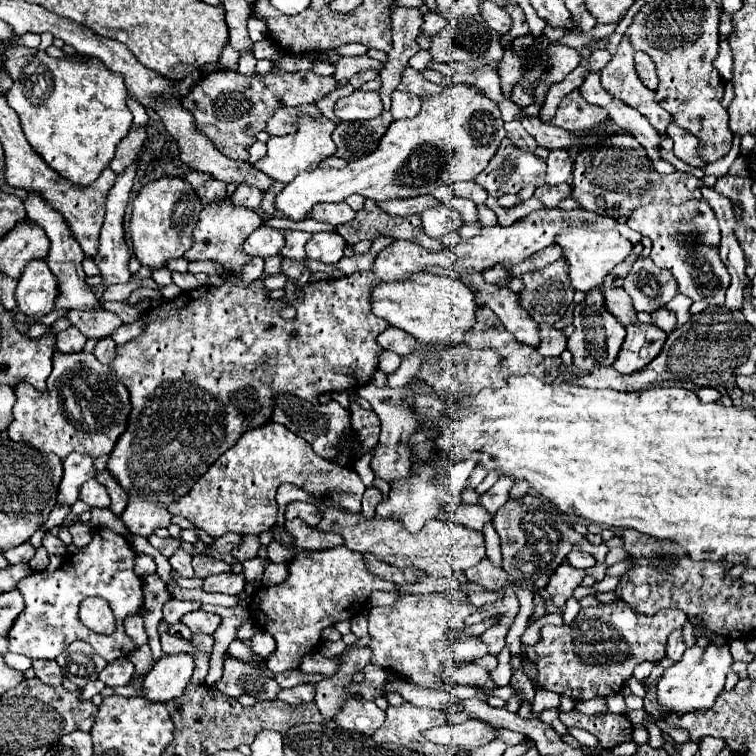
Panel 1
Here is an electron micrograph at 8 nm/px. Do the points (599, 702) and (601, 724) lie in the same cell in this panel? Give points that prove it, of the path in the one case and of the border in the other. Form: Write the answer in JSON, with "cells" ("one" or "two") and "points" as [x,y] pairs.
{"cells":"two","points":[[574,710],[589,716],[603,715],[607,714],[607,712]]}

